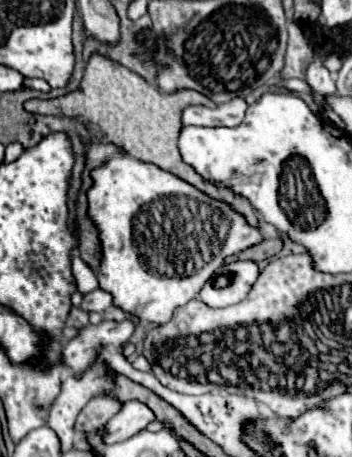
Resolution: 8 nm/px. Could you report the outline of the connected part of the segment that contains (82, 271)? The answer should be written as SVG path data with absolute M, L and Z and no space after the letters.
M74 256L74 258L72 258L72 274L74 274L76 286L78 286L78 290L80 290L82 294L88 294L88 292L92 292L92 290L98 288L98 278L96 278L96 274L90 270L88 264L82 262L80 256Z

